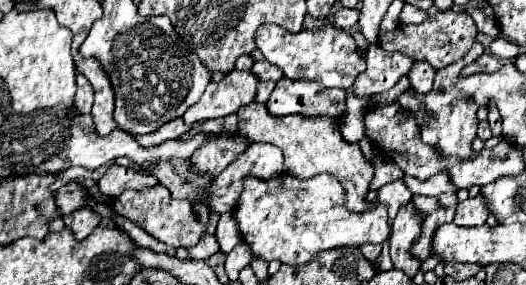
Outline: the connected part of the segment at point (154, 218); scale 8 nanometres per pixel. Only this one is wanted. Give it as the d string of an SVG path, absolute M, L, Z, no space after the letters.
M158 184L146 190L124 190L116 202L114 202L114 210L118 214L122 214L124 218L128 218L130 222L134 222L136 226L140 226L144 232L148 232L150 236L154 236L156 240L172 246L172 248L188 248L194 246L200 240L202 232L214 234L216 232L216 222L218 222L218 214L214 214L214 218L208 220L208 224L198 224L192 204L188 200L174 200L168 192L166 186Z

